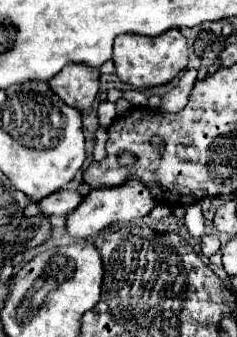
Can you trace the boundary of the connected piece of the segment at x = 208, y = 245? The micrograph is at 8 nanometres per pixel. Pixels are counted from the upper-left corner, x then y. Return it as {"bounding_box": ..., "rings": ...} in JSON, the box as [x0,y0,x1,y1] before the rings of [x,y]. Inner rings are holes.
{"bounding_box":[200,235,220,257],"rings":[[[202,235],[202,241],[200,241],[200,251],[202,251],[202,255],[210,257],[210,255],[214,255],[218,249],[220,249],[220,241],[218,241],[216,235]]]}

